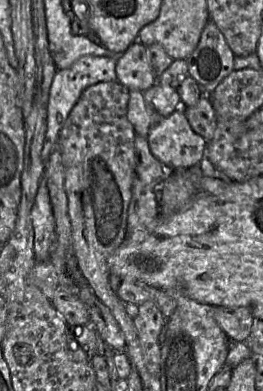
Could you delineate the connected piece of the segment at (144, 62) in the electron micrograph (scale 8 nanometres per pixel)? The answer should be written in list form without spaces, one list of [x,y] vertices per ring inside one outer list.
[[[136,40],[119,58],[116,65],[117,81],[130,90],[145,91],[155,83],[158,78],[155,76],[148,57],[147,47]]]

